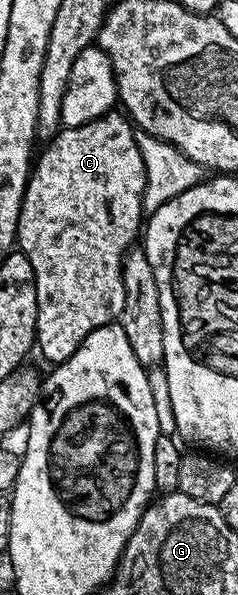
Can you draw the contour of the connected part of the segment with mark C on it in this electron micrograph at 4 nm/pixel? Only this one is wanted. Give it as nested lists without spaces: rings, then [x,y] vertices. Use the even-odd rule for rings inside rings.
[[[109,113],[97,119],[91,119],[86,125],[64,127],[57,130],[56,134],[43,144],[44,152],[41,155],[39,152],[35,156],[28,176],[28,184],[24,190],[24,200],[20,206],[18,229],[16,230],[16,243],[19,250],[23,251],[24,256],[30,261],[30,269],[34,273],[34,285],[36,286],[36,341],[34,347],[37,352],[40,350],[41,357],[49,359],[49,364],[52,365],[65,363],[80,348],[82,341],[86,341],[86,337],[90,333],[94,333],[94,329],[109,326],[119,316],[124,304],[124,286],[122,285],[120,268],[126,252],[135,244],[132,242],[135,239],[137,242],[138,232],[142,227],[140,215],[145,214],[142,197],[144,196],[146,171],[142,155],[136,145],[137,134],[134,132],[133,124],[123,114],[120,114],[121,116],[116,114]]]

